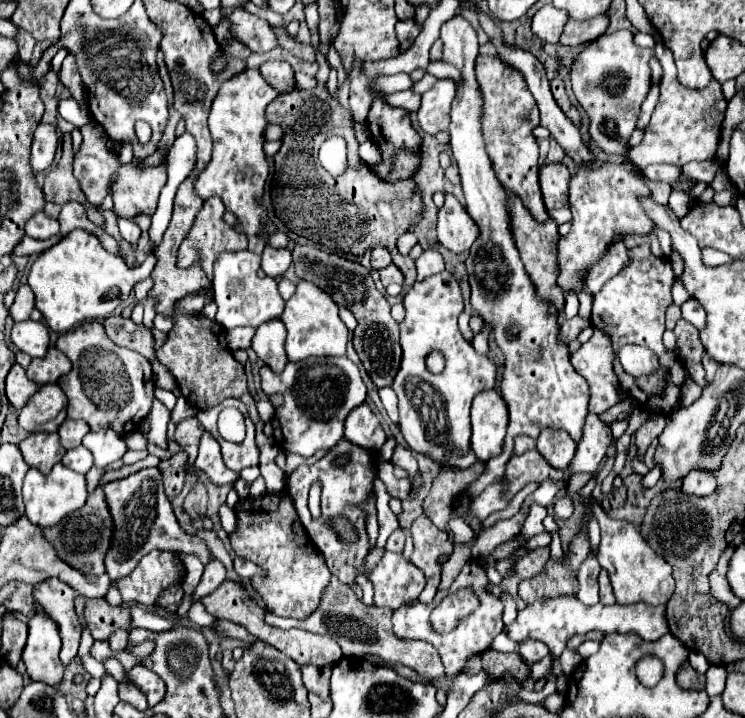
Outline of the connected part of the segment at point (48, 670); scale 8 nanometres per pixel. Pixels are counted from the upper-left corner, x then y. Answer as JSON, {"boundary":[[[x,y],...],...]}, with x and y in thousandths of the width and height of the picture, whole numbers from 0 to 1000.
{"boundary":[[[48,855],[40,864],[38,894],[30,908],[30,922],[35,925],[40,947],[54,947],[64,955],[78,955],[83,950],[86,928],[78,916],[81,911],[81,877],[64,858]]]}

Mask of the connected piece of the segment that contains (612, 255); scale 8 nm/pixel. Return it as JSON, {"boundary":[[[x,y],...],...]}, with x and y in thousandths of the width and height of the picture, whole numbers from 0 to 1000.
{"boundary":[[[830,337],[830,340],[821,343],[821,345],[816,348],[816,354],[789,379],[787,393],[784,393],[787,404],[795,407],[795,409],[800,409],[819,387],[824,387],[830,379],[835,379],[838,370],[843,370],[843,368],[846,368],[843,345],[840,345],[835,337]]]}

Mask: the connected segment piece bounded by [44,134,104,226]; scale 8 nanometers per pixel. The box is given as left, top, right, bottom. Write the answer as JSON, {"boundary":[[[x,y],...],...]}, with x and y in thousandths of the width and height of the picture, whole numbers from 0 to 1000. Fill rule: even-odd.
{"boundary":[[[86,187],[81,226],[59,248],[59,270],[62,270],[64,281],[81,284],[81,287],[89,284],[89,281],[113,284],[121,306],[140,315],[140,301],[132,295],[132,287],[126,287],[126,284],[121,284],[115,279],[115,273],[110,270],[110,265],[105,259],[105,251],[97,242],[97,198],[94,198],[94,187]]]}

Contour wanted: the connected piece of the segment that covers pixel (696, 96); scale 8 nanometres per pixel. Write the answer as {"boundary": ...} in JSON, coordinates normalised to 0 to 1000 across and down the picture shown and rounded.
{"boundary":[[[882,58],[878,78],[889,92],[890,104],[886,111],[886,134],[875,159],[872,173],[864,181],[864,195],[851,203],[843,217],[854,228],[854,234],[864,237],[870,228],[897,226],[905,231],[918,231],[929,223],[958,223],[964,198],[966,198],[966,178],[972,167],[974,139],[969,134],[969,120],[956,111],[945,125],[925,127],[909,113],[909,96],[901,70],[890,60]]]}

